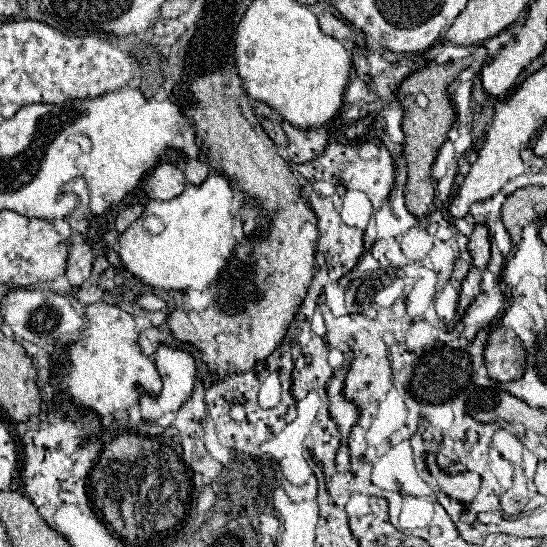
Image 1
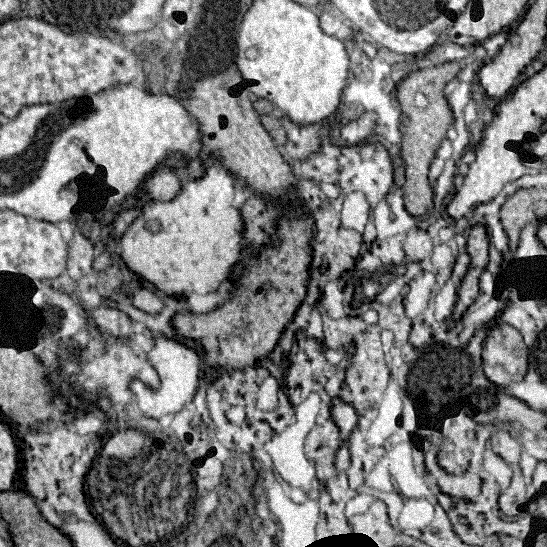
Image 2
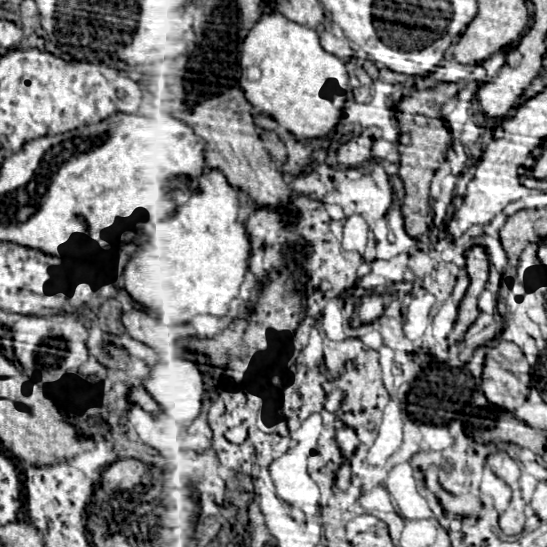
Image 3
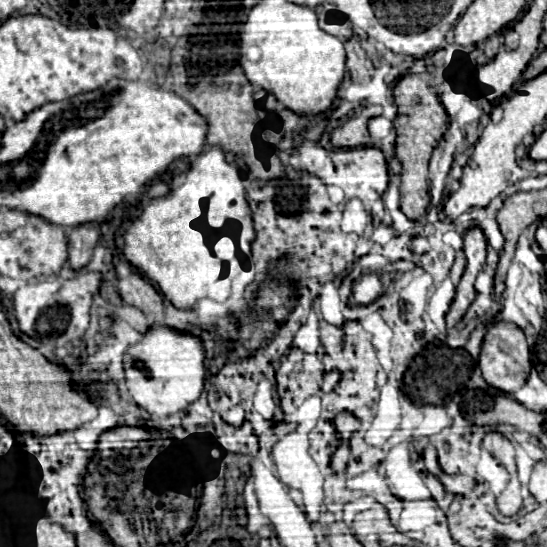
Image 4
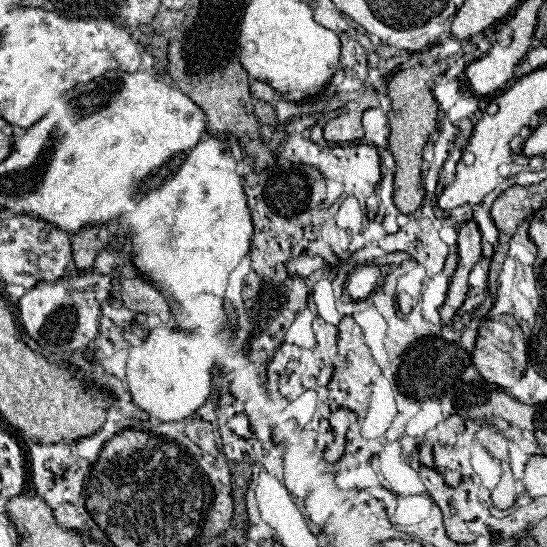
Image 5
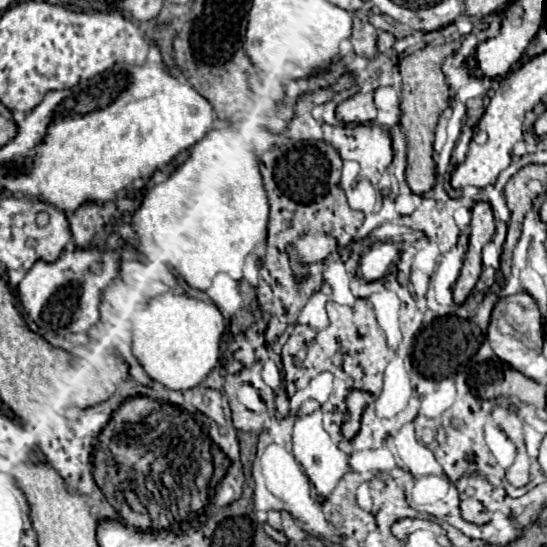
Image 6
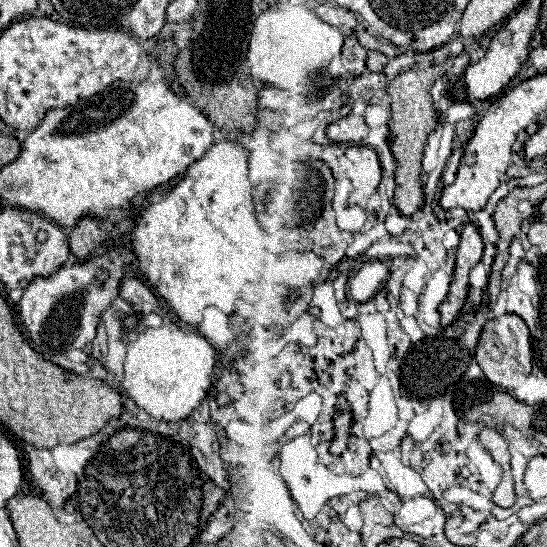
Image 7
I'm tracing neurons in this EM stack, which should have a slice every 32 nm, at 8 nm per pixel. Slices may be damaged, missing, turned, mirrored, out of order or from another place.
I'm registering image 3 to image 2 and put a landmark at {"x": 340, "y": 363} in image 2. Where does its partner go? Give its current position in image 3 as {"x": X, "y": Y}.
{"x": 341, "y": 383}

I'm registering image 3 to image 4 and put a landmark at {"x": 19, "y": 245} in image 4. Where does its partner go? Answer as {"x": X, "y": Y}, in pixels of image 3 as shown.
{"x": 20, "y": 277}

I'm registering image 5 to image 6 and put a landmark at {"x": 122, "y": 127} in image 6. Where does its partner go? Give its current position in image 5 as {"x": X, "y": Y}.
{"x": 117, "y": 132}

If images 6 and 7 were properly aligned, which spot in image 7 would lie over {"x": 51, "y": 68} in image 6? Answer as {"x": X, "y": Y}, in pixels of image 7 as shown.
{"x": 50, "y": 86}

